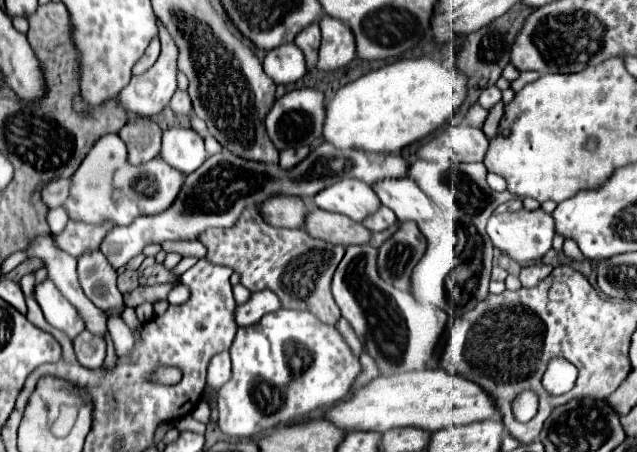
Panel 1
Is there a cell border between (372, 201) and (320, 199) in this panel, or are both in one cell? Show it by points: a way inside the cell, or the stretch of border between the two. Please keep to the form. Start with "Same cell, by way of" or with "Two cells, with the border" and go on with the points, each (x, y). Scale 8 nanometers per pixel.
Same cell, by way of (347, 203)

